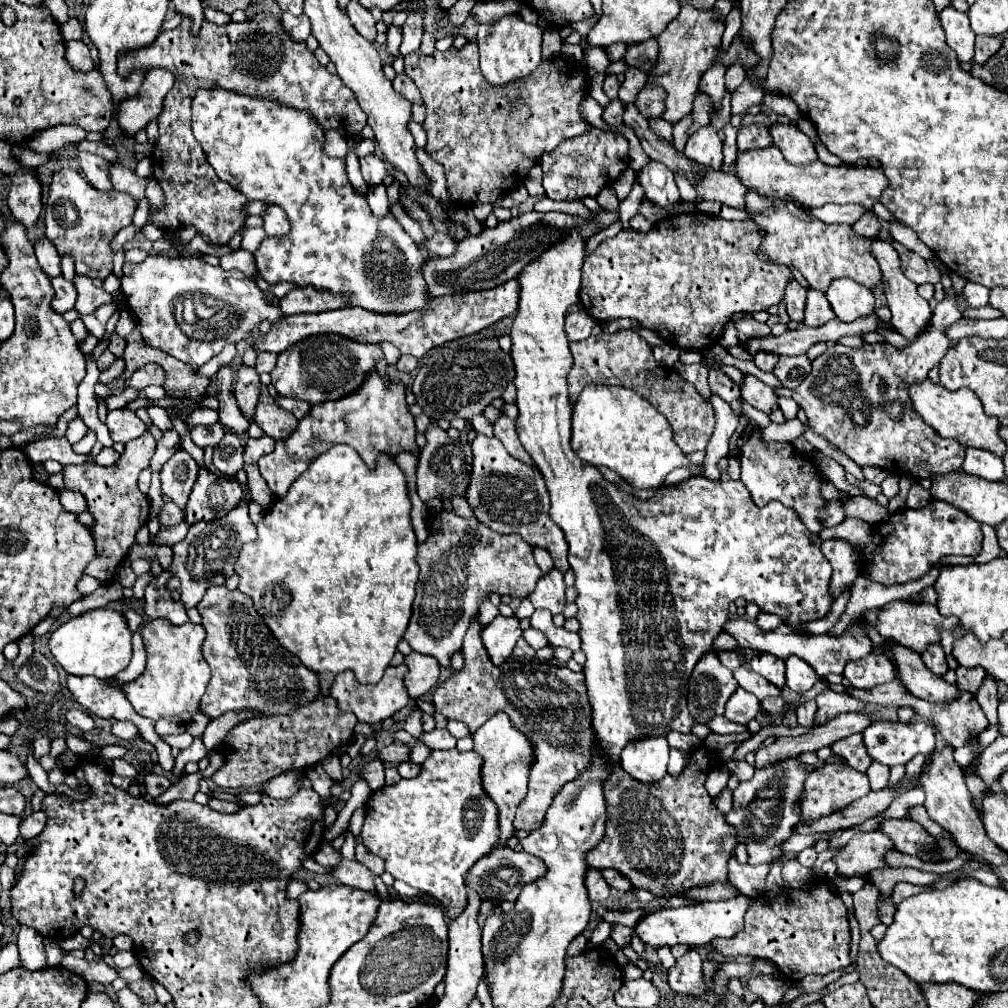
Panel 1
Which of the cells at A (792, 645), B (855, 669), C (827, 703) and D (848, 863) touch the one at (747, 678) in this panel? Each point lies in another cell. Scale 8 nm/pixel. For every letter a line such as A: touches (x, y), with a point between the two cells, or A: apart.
A: apart
B: apart
C: apart
D: apart

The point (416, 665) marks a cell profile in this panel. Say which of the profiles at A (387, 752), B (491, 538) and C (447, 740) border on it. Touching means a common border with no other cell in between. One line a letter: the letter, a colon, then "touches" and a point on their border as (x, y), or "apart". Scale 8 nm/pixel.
A: apart
B: touches (428, 655)
C: apart

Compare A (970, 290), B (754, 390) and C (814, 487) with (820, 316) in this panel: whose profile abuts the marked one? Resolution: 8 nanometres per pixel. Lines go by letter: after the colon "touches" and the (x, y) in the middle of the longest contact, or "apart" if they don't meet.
A: apart
B: apart
C: apart

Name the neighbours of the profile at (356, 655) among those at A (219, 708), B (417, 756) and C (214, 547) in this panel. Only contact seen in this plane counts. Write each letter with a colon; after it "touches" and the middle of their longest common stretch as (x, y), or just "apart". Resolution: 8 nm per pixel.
A: touches (277, 639)
B: apart
C: touches (242, 546)

